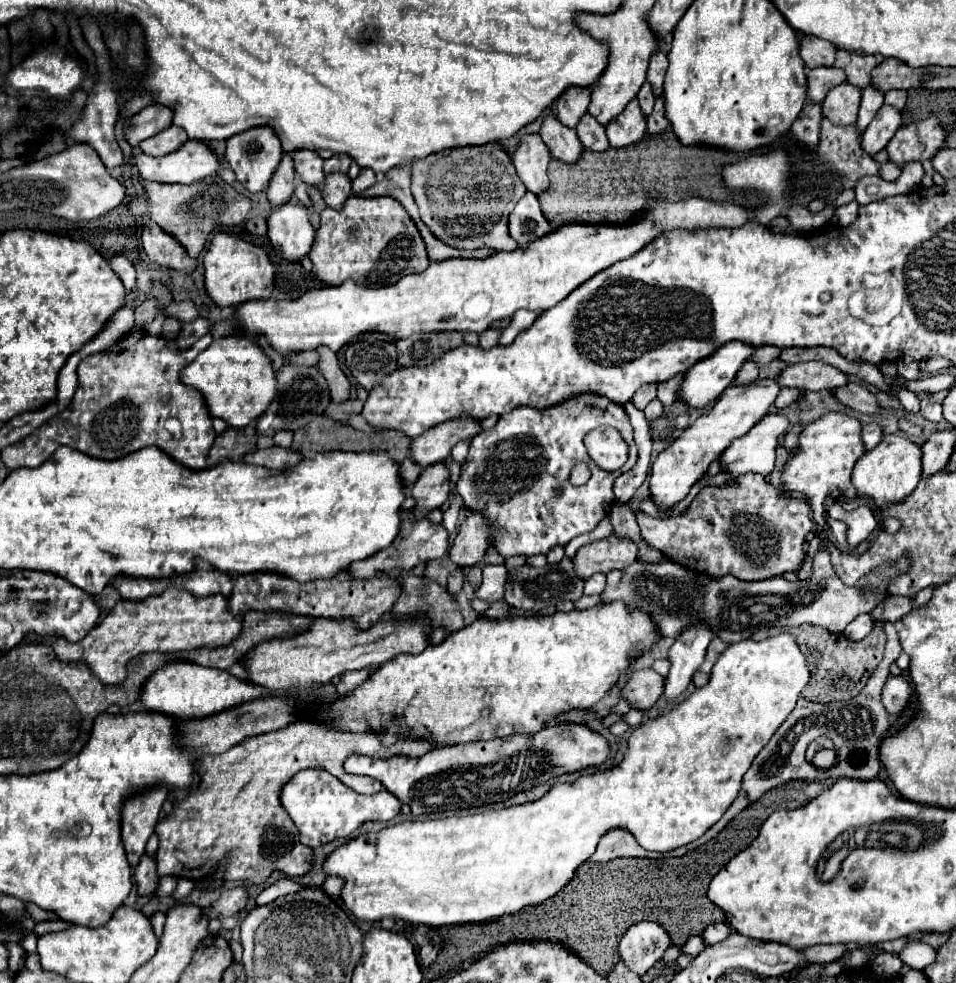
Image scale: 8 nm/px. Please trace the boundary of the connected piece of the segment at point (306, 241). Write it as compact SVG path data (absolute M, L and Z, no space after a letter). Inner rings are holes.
M286 203L272 209L268 237L282 259L300 263L314 243L314 227L308 221L308 209L300 203Z

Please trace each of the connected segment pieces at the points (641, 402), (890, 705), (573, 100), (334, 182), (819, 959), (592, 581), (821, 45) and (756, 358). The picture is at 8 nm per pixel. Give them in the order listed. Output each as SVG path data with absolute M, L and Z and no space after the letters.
M644 385L644 387L640 387L640 389L634 393L632 403L634 403L636 409L644 411L644 407L646 407L654 397L656 397L656 385Z
M890 677L882 691L882 703L890 715L900 717L910 701L910 695L912 695L912 689L904 677Z
M570 87L566 93L562 93L562 97L556 101L554 107L554 115L558 121L562 121L562 125L566 127L576 127L580 117L586 113L590 103L590 91L586 87Z
M330 173L326 177L324 187L322 187L322 197L324 197L326 205L332 207L332 209L342 209L344 201L352 195L350 193L350 185L352 185L352 181L350 181L348 175L344 175L344 173L342 175L340 173Z
M818 945L818 947L810 947L802 953L810 961L816 961L816 963L832 963L836 959L842 959L846 951L848 951L848 947L844 947L844 945Z
M598 573L594 577L590 577L586 583L584 583L584 595L598 595L604 591L604 585L606 585L606 575Z
M800 41L800 57L808 69L830 67L834 63L836 49L830 49L826 41Z
M768 345L768 347L758 347L758 349L754 351L754 355L752 355L750 361L754 361L758 367L764 367L764 365L772 363L774 359L778 359L778 355L780 355L780 349L778 349L778 347L772 347L772 345Z

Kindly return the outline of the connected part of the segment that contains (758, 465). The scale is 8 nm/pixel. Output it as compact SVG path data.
M772 413L762 417L762 421L758 421L758 425L754 425L744 437L738 437L732 441L732 445L720 455L720 465L724 467L724 471L728 471L726 475L726 485L730 485L732 481L736 483L738 477L746 475L746 473L762 473L764 477L768 477L774 469L774 461L776 461L776 445L778 445L778 437L786 431L788 427L788 419L780 413Z

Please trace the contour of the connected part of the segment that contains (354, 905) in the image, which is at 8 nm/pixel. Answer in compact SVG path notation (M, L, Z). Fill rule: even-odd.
M780 633L774 637L768 637L764 641L752 641L752 639L744 639L738 641L734 645L728 645L718 661L714 663L708 683L700 689L696 689L688 699L684 699L682 703L678 703L670 713L660 715L656 719L646 721L644 725L636 727L628 739L628 747L624 751L624 757L618 765L614 765L612 769L606 771L596 771L590 775L582 775L578 777L574 783L556 783L550 787L550 791L546 795L542 795L536 801L528 801L524 805L514 805L514 807L506 807L506 809L492 809L492 811L484 811L478 815L466 815L466 817L448 817L448 819L438 819L438 821L404 821L392 827L386 827L378 833L368 833L362 835L358 839L352 839L348 843L344 843L340 849L336 849L328 861L324 863L324 871L334 877L340 875L346 879L346 887L342 891L342 901L346 903L346 907L364 921L380 921L384 917L392 917L392 919L404 919L410 921L414 925L428 925L428 927L442 927L442 925L462 925L462 923L484 923L484 921L494 921L502 915L512 915L522 911L524 907L532 907L532 905L540 905L542 901L554 897L564 885L568 885L568 881L574 877L576 869L590 857L590 853L596 851L596 845L600 841L600 837L612 829L626 829L634 835L634 839L638 841L640 847L644 847L646 851L658 851L658 853L666 853L666 851L674 851L678 847L684 847L696 839L700 839L714 823L720 821L720 817L728 811L728 807L734 803L738 791L740 791L740 783L744 773L750 769L754 757L764 749L764 745L770 741L770 737L776 733L776 729L786 721L786 717L792 713L802 689L806 687L810 679L810 671L806 667L806 657L800 651L796 639L790 633Z

